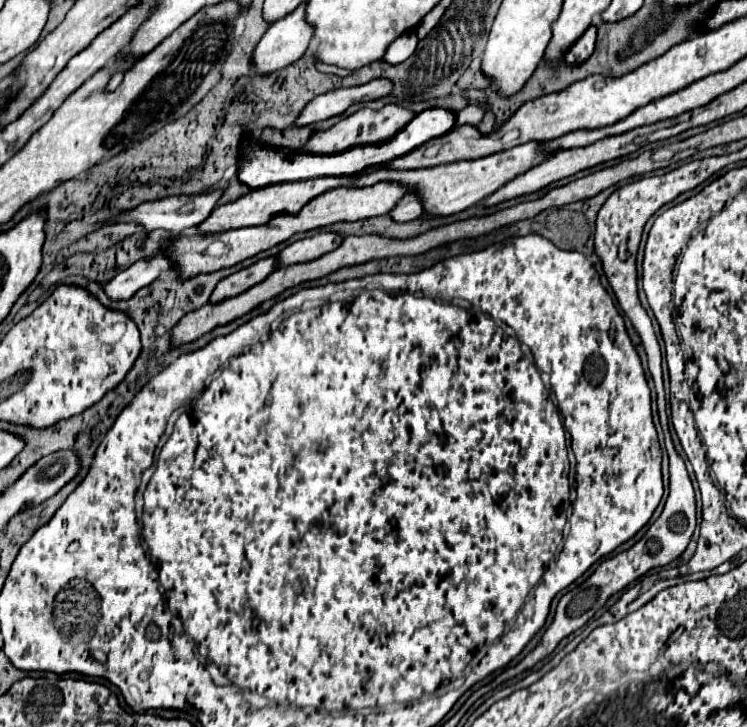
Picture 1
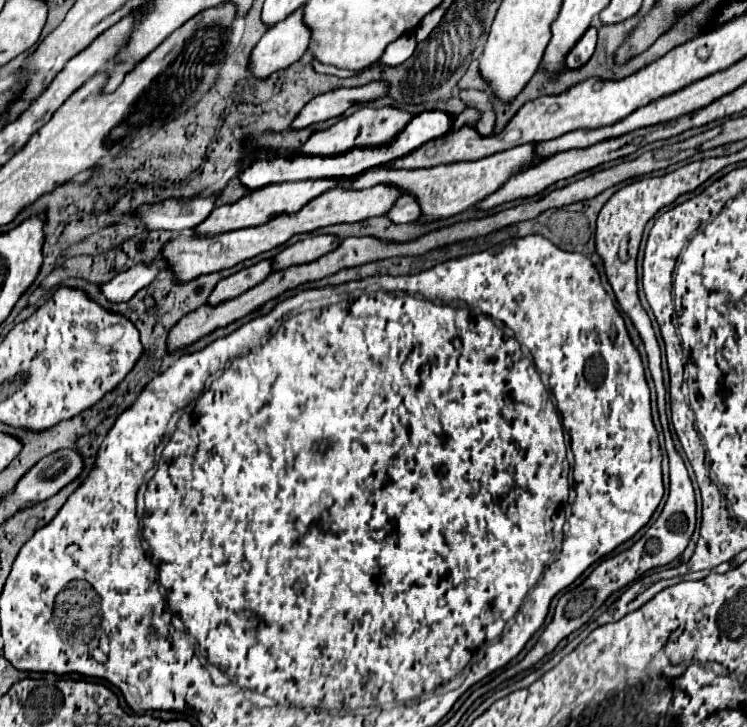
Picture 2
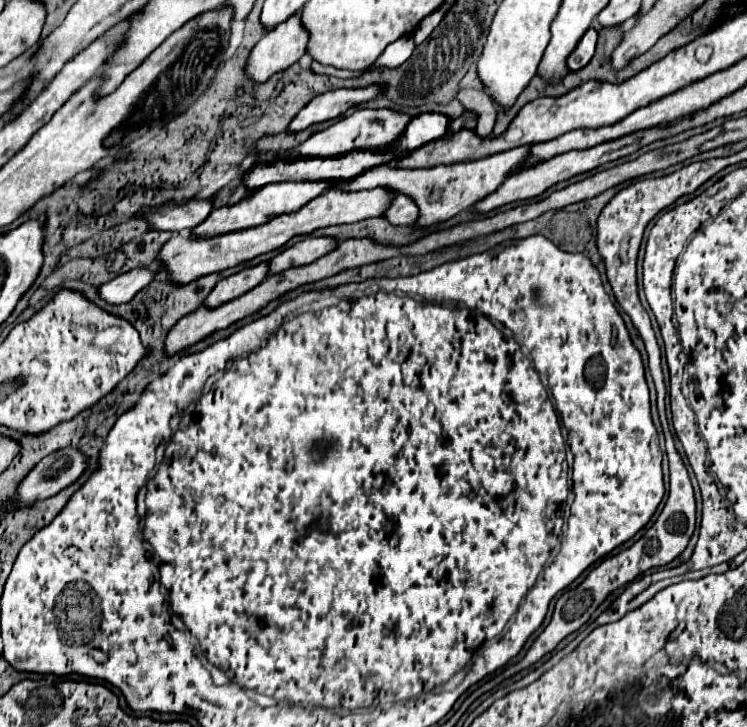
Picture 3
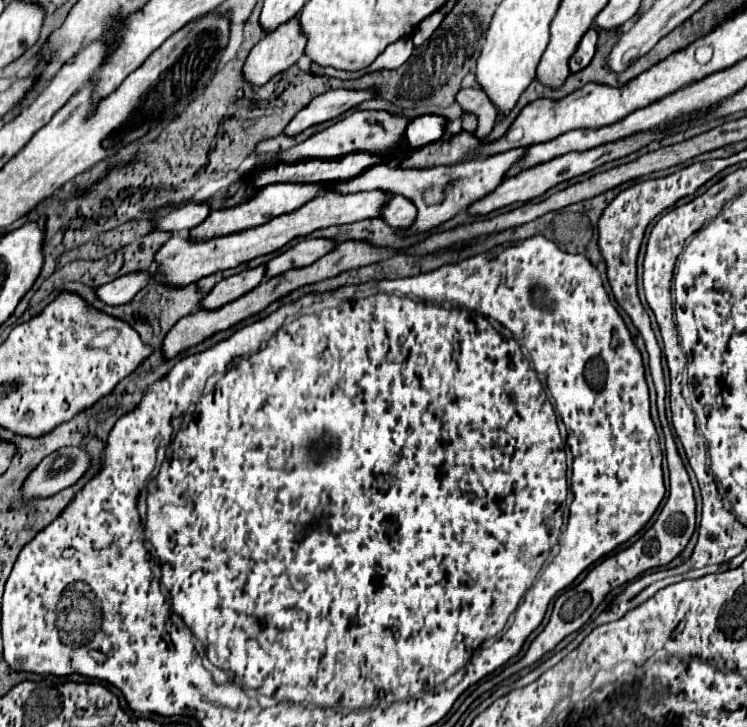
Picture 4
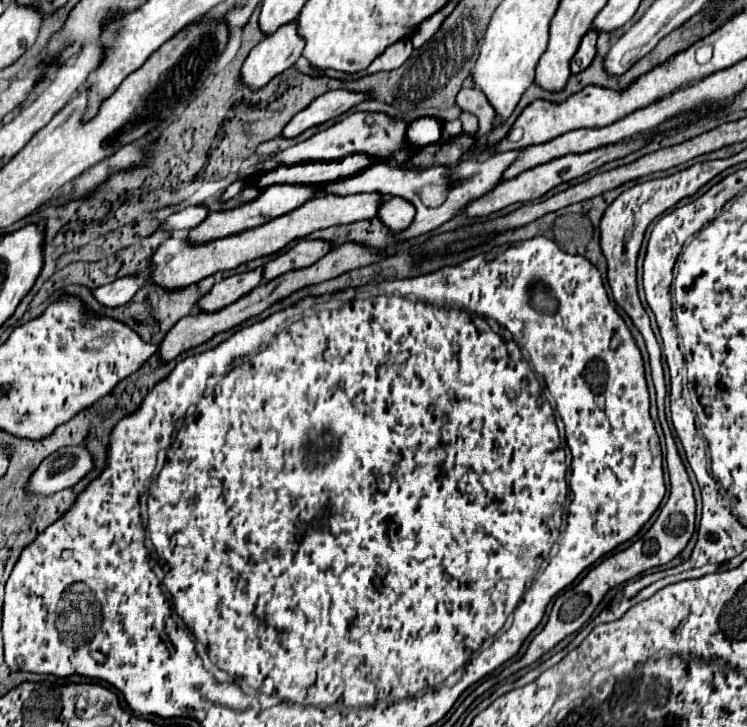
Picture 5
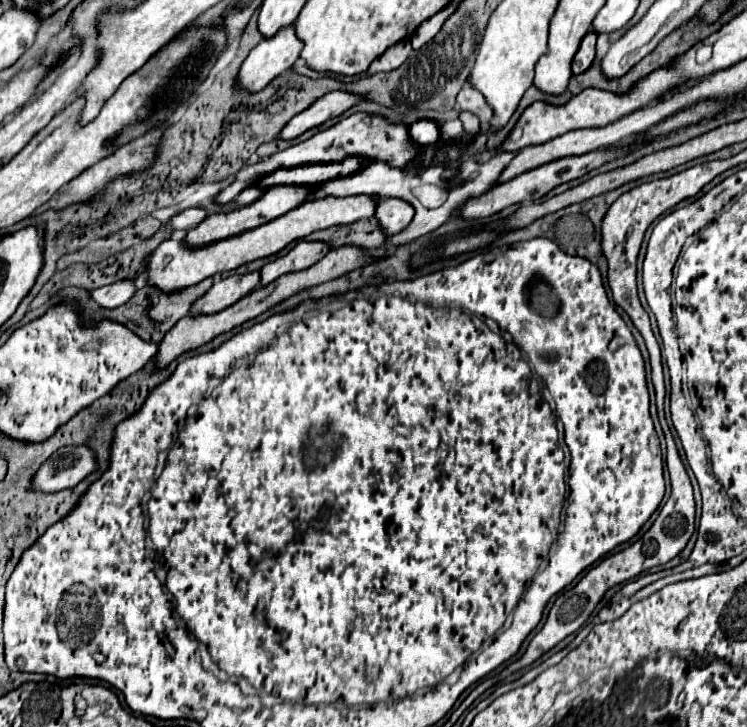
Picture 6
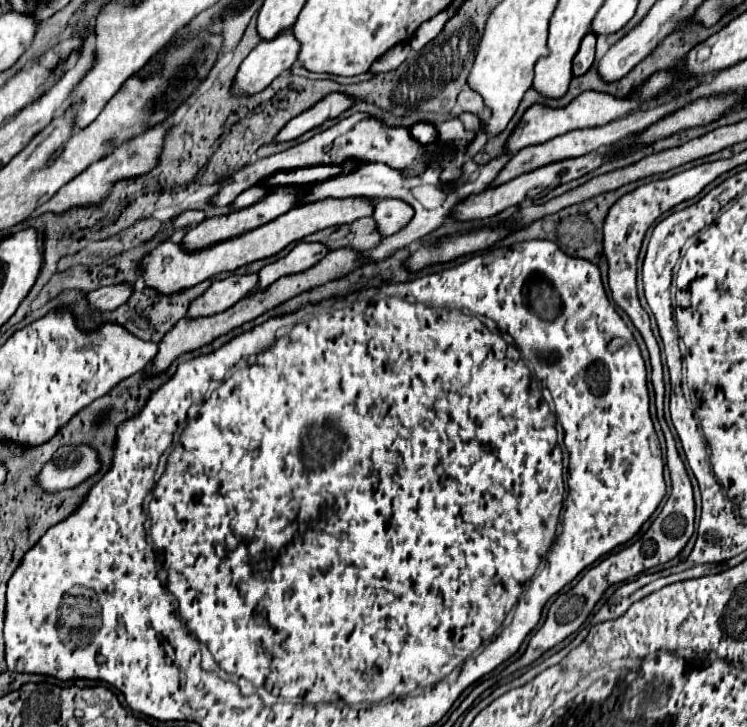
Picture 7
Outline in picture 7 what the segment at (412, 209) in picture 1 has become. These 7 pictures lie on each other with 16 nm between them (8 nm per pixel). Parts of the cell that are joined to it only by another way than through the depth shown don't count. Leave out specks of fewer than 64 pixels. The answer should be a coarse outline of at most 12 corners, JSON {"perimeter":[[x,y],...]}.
{"perimeter":[[384,198],[374,220],[384,236],[404,228],[414,216],[408,202]]}

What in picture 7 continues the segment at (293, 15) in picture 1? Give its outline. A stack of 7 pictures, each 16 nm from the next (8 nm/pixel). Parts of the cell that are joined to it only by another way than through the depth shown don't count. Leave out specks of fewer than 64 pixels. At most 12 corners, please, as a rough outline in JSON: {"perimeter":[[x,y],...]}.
{"perimeter":[[292,28],[262,40],[242,62],[232,90],[256,94],[298,60]]}

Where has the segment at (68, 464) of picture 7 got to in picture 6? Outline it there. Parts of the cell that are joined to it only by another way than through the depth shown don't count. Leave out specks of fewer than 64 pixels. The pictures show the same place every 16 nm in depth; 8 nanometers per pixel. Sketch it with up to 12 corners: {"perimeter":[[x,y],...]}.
{"perimeter":[[64,446],[32,476],[30,490],[54,494],[94,472],[88,446]]}

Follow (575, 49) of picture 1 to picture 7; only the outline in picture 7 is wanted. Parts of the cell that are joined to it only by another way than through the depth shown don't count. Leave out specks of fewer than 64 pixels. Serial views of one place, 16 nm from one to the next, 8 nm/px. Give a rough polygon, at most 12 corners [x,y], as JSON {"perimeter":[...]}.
{"perimeter":[[596,34],[584,36],[576,52],[574,66],[578,76],[594,62]]}

